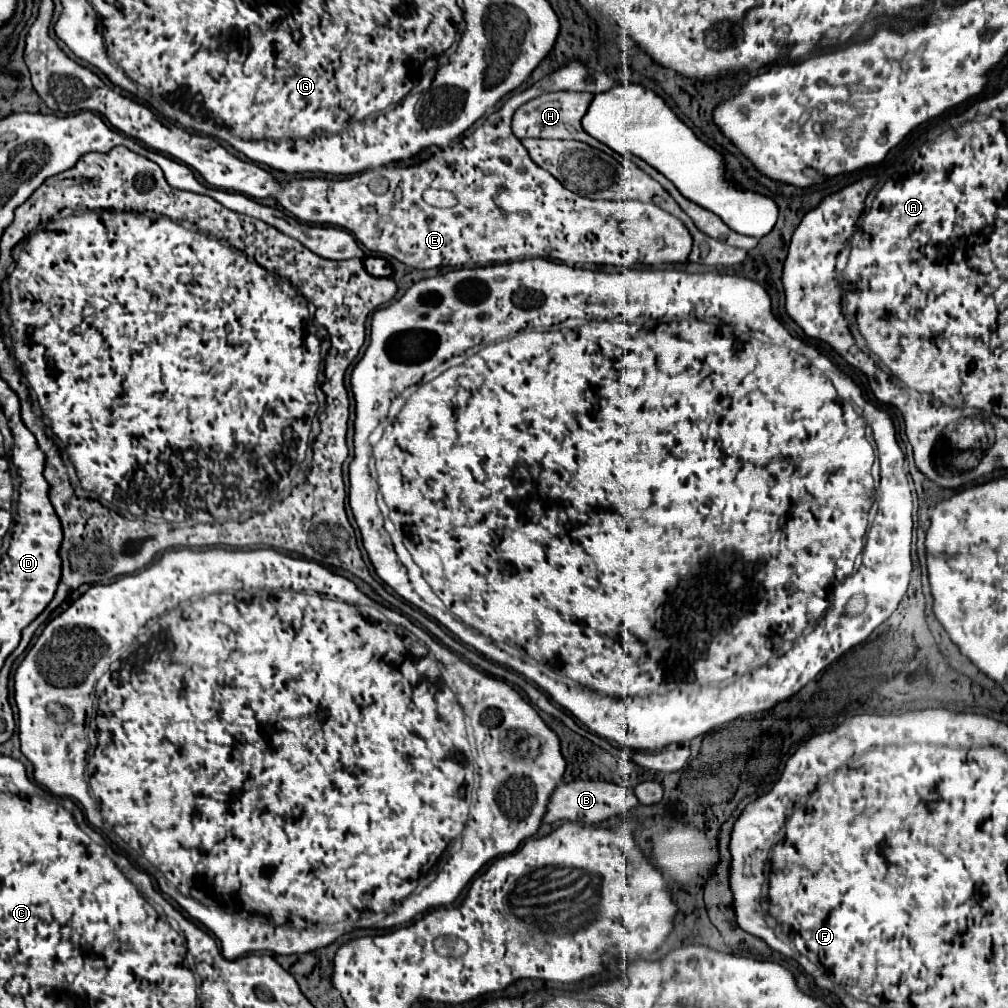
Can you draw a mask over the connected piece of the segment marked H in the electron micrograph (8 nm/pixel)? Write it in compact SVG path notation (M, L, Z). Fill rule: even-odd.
M545 92L529 102L525 102L513 116L513 134L517 138L559 138L559 140L581 140L595 142L581 128L581 118L585 116L593 94L587 92Z

